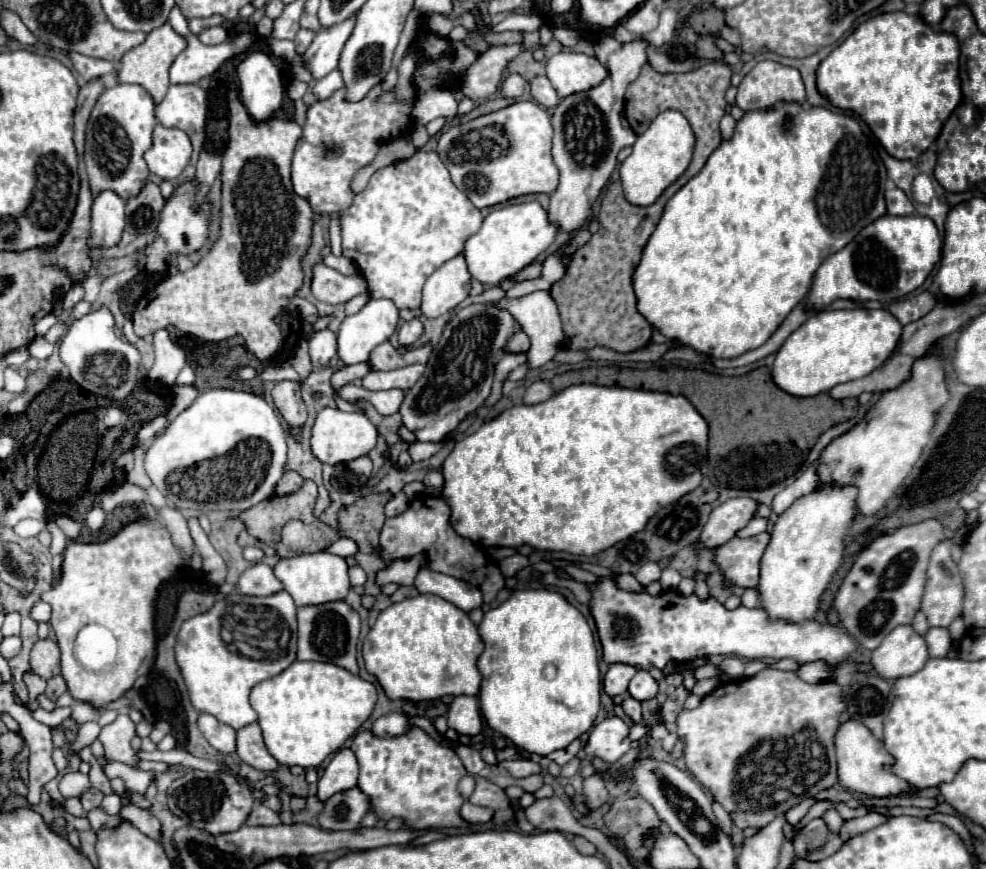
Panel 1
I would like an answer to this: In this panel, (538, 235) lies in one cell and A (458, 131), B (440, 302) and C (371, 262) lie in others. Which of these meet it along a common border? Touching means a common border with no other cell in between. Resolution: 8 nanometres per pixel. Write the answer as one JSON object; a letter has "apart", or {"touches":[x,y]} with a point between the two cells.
{"A":{"touches":[496,206]},"B":{"touches":[467,265]},"C":{"touches":[473,234]}}

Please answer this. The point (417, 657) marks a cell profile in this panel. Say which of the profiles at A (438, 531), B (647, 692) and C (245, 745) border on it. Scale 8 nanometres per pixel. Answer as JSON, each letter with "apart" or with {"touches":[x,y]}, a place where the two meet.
{"A":"apart","B":"apart","C":"apart"}

